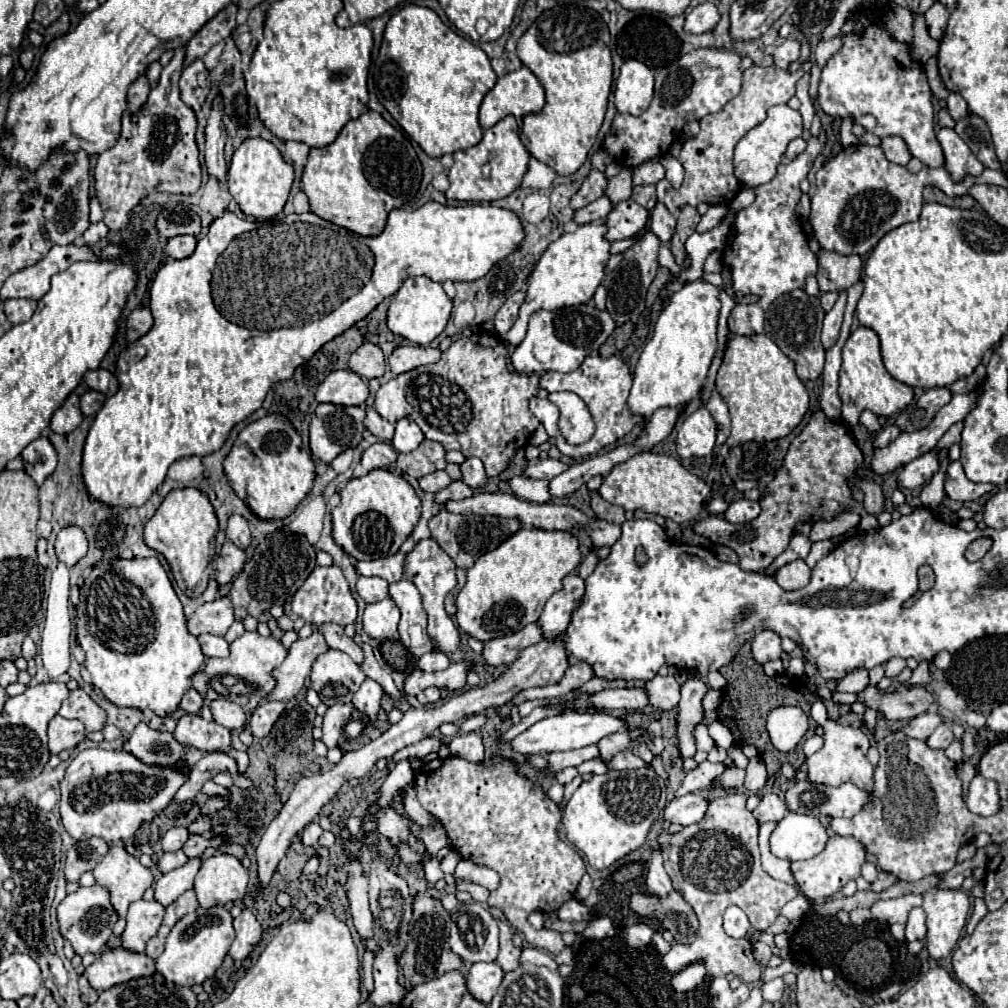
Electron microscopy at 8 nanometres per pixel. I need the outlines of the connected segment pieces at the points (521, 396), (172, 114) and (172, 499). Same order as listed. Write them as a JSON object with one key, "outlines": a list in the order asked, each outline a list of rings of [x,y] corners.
{"outlines":[[[[485,333],[461,337],[453,341],[447,351],[441,353],[441,359],[437,363],[401,373],[389,383],[381,385],[381,389],[375,395],[375,409],[383,419],[391,423],[397,423],[403,417],[413,417],[413,421],[421,427],[427,439],[441,443],[445,451],[457,449],[465,457],[481,459],[487,475],[497,477],[503,469],[509,467],[513,455],[529,443],[529,437],[539,427],[537,417],[527,407],[529,399],[535,397],[539,391],[539,375],[519,375],[509,371],[507,355],[507,345],[497,335]]],[[[177,49],[175,57],[163,67],[159,85],[151,89],[145,105],[131,115],[131,131],[122,131],[117,145],[99,155],[95,167],[95,199],[105,217],[103,223],[113,231],[125,231],[135,217],[135,207],[149,193],[195,193],[201,185],[201,163],[195,143],[197,119],[181,97],[177,81],[183,71],[185,49]]],[[[193,487],[169,491],[157,513],[145,525],[147,547],[159,551],[167,559],[177,585],[187,597],[199,597],[207,589],[207,581],[213,569],[217,529],[219,523],[209,497]]]]}

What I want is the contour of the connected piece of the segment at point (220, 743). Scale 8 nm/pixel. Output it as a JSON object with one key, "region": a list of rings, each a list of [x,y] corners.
{"region":[[[185,713],[175,727],[175,739],[183,745],[197,747],[201,751],[225,751],[229,753],[237,765],[239,771],[245,773],[249,767],[249,757],[245,751],[233,751],[229,747],[231,733],[223,725],[217,725],[215,721],[205,721],[201,715],[189,715]]]}

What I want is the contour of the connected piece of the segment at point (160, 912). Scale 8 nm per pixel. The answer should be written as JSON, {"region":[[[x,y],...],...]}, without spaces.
{"region":[[[135,901],[127,913],[127,927],[121,935],[121,947],[143,953],[147,941],[157,933],[165,915],[165,907],[157,901]]]}

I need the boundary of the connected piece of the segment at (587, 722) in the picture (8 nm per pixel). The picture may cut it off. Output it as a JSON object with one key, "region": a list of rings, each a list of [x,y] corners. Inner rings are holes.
{"region":[[[569,711],[563,715],[553,715],[553,717],[545,717],[537,723],[533,723],[527,731],[523,731],[521,735],[517,735],[511,741],[511,749],[523,755],[529,753],[551,753],[551,751],[571,751],[571,749],[581,749],[593,743],[599,743],[603,737],[617,733],[617,731],[625,731],[625,723],[607,713],[607,711]]]}

